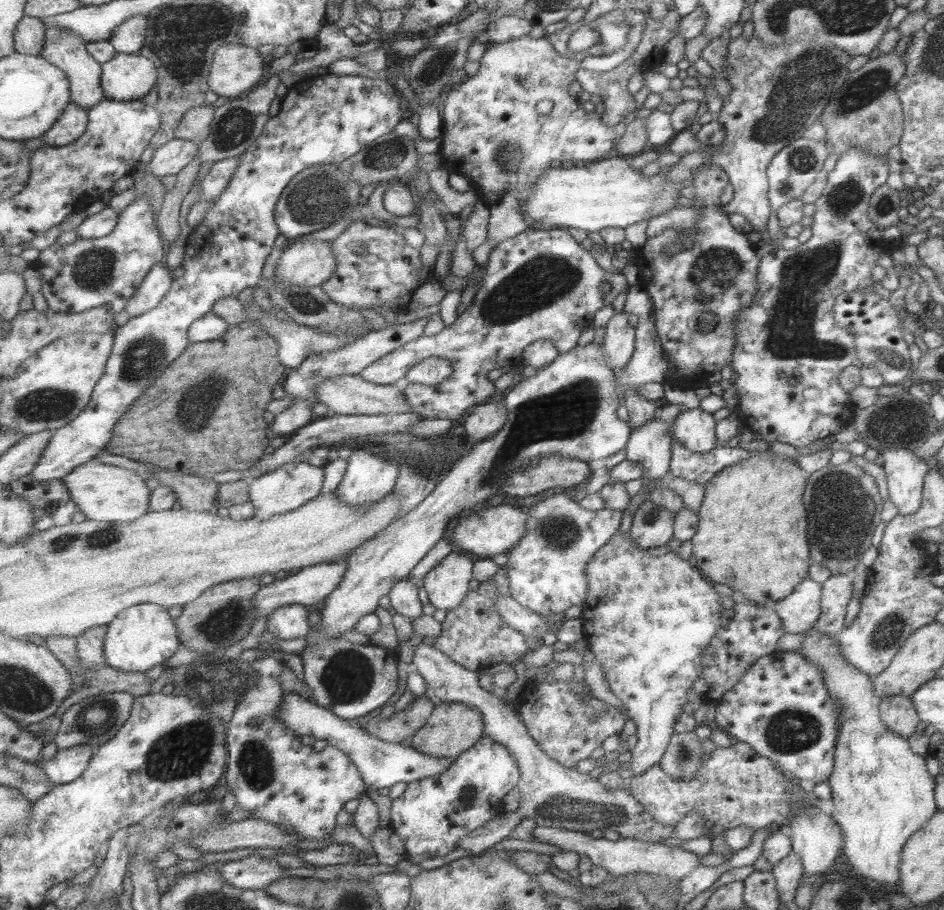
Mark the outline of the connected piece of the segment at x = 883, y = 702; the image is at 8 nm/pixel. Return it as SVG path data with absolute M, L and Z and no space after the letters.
M903 695L879 699L881 722L893 734L908 739L917 732L920 720L910 697Z

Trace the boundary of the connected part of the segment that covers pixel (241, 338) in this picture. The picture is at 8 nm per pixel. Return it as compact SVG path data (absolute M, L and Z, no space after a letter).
M250 318L243 324L231 326L229 332L222 339L210 341L209 343L192 343L191 346L186 349L186 352L184 352L176 362L172 363L172 365L164 371L164 374L160 375L160 377L154 381L154 386L150 387L146 395L138 399L138 402L134 403L134 407L130 408L130 411L122 417L120 424L117 426L117 430L114 431L114 438L108 447L107 453L126 456L136 461L146 463L148 466L150 464L156 464L156 466L168 468L170 471L183 471L188 475L198 475L210 479L213 479L218 473L243 471L253 468L272 449L270 445L270 434L268 434L268 432L270 432L271 423L266 420L264 414L269 410L269 404L273 401L274 388L276 388L278 384L284 384L284 378L289 376L288 368L286 368L286 365L280 360L280 354L280 342L263 328L261 322L255 322Z

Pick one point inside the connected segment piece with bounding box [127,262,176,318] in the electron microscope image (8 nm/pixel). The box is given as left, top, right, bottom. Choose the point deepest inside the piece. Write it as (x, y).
(159, 283)

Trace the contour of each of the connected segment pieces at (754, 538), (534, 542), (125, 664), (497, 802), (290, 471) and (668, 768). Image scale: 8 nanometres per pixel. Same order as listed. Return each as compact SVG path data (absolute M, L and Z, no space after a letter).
M771 448L764 452L754 452L750 458L740 460L740 462L730 464L730 466L726 466L724 470L720 470L719 474L714 476L714 478L705 485L705 495L697 512L700 518L698 530L691 538L693 544L692 557L690 558L691 564L699 568L703 576L706 576L711 582L726 584L726 586L729 586L732 590L742 592L746 599L758 605L763 605L766 602L770 602L770 600L779 601L786 598L791 592L794 592L794 588L796 588L805 577L809 576L809 566L812 562L810 544L808 544L808 538L806 538L806 532L808 532L808 524L806 524L808 511L803 502L804 486L807 484L807 478L808 475L800 468L797 462L790 458L779 456L773 452Z
M561 493L532 508L530 532L518 547L508 551L512 595L528 608L540 614L565 614L572 606L580 606L589 596L588 564L616 535L622 520L622 511L601 508L591 511L570 494Z
M137 604L118 615L109 626L106 639L108 665L128 673L147 673L156 666L166 667L168 660L182 647L177 619L170 616L164 604Z
M486 735L446 772L408 784L405 793L393 800L391 814L391 826L406 840L408 860L420 864L452 854L470 832L506 814L503 807L516 797L522 777L521 764L513 753Z
M292 461L284 467L278 468L262 477L251 480L252 501L257 508L256 518L260 520L270 520L274 516L286 514L302 508L310 500L314 500L322 493L326 482L326 472L324 469L310 464L310 462Z
M695 731L672 734L666 753L659 762L662 770L674 779L692 779L704 765L701 742Z

